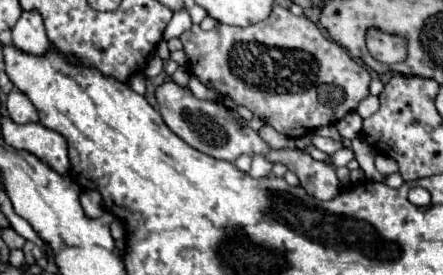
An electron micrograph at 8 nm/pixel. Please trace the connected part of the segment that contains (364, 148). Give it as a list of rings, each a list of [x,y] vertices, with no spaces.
[[[362,137],[355,138],[351,142],[354,150],[355,159],[358,161],[360,168],[364,171],[364,176],[367,180],[374,182],[384,182],[383,177],[377,172],[374,160],[376,152]]]

